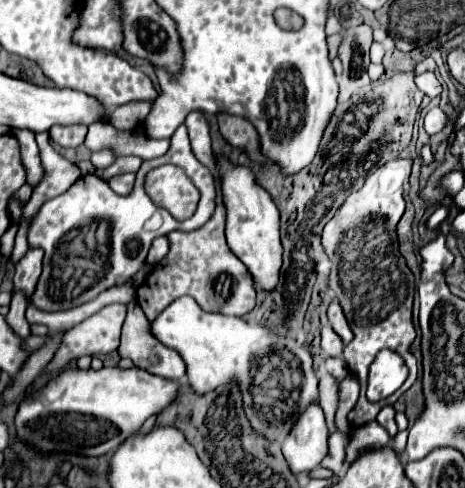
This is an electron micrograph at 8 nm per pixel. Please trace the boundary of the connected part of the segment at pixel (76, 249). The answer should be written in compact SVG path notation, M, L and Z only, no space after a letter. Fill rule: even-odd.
M184 125L176 129L170 139L170 149L166 155L144 161L136 173L134 189L130 195L114 193L108 183L96 175L82 175L72 187L60 197L48 199L36 211L28 227L28 247L44 249L44 271L40 275L38 287L32 295L32 305L42 311L62 311L82 305L98 293L132 279L146 263L148 249L152 241L160 235L168 235L174 229L192 231L202 227L216 207L216 183L208 167L204 167L192 153L188 131ZM162 163L174 163L186 171L186 175L200 189L200 203L196 213L186 219L174 219L166 209L152 203L152 199L142 189L142 177Z

